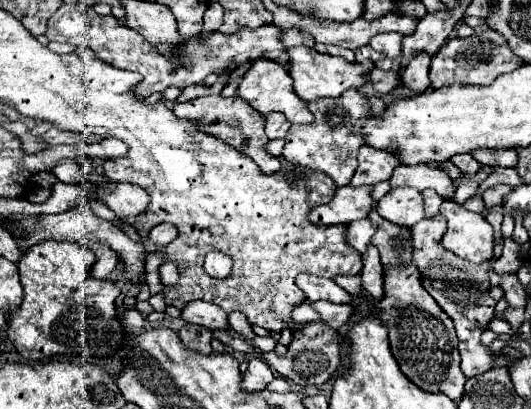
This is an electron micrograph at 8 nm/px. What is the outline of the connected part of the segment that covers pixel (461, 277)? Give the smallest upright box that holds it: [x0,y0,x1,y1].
[413,214,495,378]

